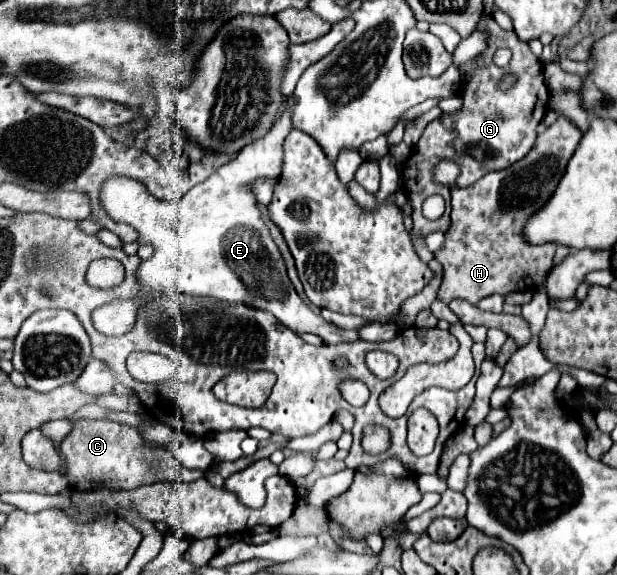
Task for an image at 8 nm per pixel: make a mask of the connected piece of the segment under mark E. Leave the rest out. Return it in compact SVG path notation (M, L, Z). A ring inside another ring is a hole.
M286 107L278 123L262 139L246 145L236 159L222 165L206 181L192 187L180 201L158 201L136 179L108 177L104 181L100 189L102 209L108 213L110 219L132 225L140 235L138 243L152 245L154 253L148 261L145 260L140 265L138 277L144 283L144 291L136 301L114 301L92 313L94 327L100 333L120 337L130 333L136 335L134 329L152 327L152 309L148 308L147 303L140 307L140 303L148 301L152 295L160 295L159 297L166 299L218 299L242 303L254 309L266 309L292 331L300 335L314 333L322 337L328 345L352 343L360 339L356 331L346 331L332 323L326 323L320 315L312 313L310 307L296 295L294 285L286 275L282 255L276 249L264 221L260 219L256 199L242 189L242 185L250 179L278 177L282 143L290 129L292 125ZM138 307L145 314L140 316Z

